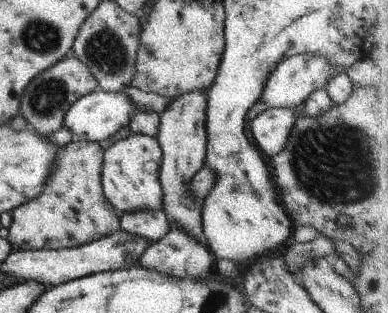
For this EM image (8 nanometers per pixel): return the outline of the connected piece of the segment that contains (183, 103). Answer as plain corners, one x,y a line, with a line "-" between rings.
194,90
174,98
168,108
159,115
160,126
156,134
156,141
160,146
161,164
158,180
162,190
162,209
166,220
172,225
198,240
205,242
202,233
202,218
200,218
200,202
190,196
190,182
192,176
204,165
206,156
205,132
206,92

